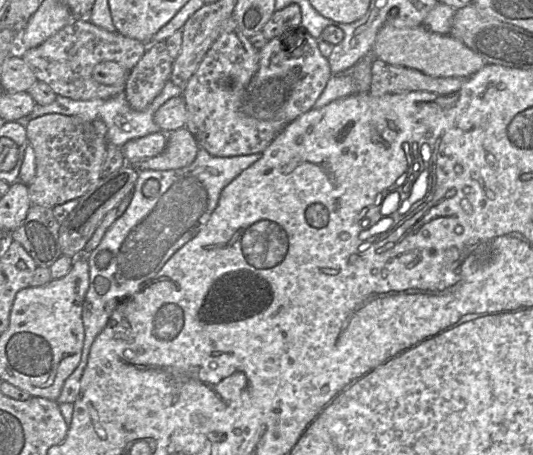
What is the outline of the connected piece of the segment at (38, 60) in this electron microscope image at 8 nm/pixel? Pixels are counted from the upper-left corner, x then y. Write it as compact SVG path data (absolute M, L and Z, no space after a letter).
M76 18L37 47L22 50L20 55L30 66L36 79L48 84L57 96L83 101L109 99L125 90L125 84L106 86L97 82L93 78L93 69L97 64L104 61L114 61L130 72L145 54L145 51L145 44L136 39L126 37L117 31L107 31L94 25L87 18Z

